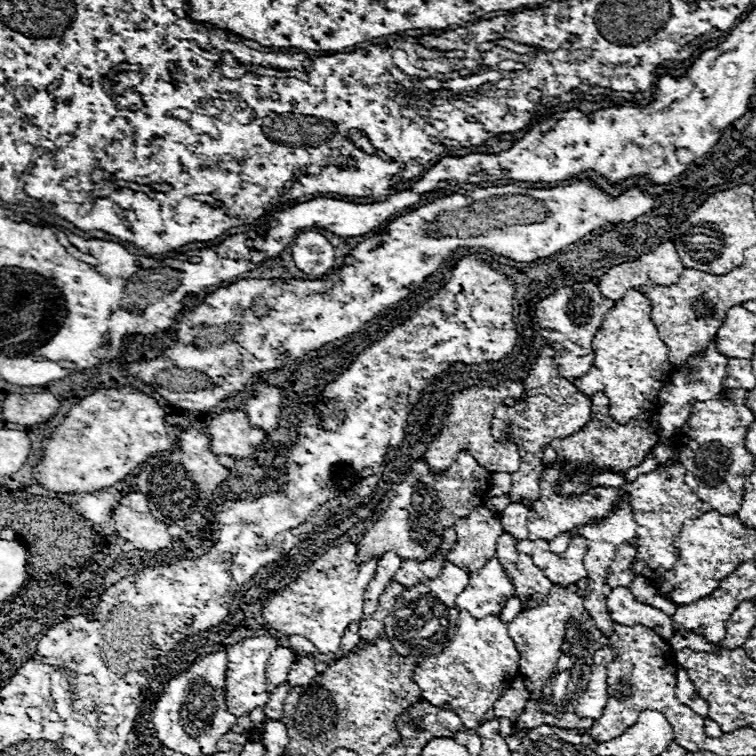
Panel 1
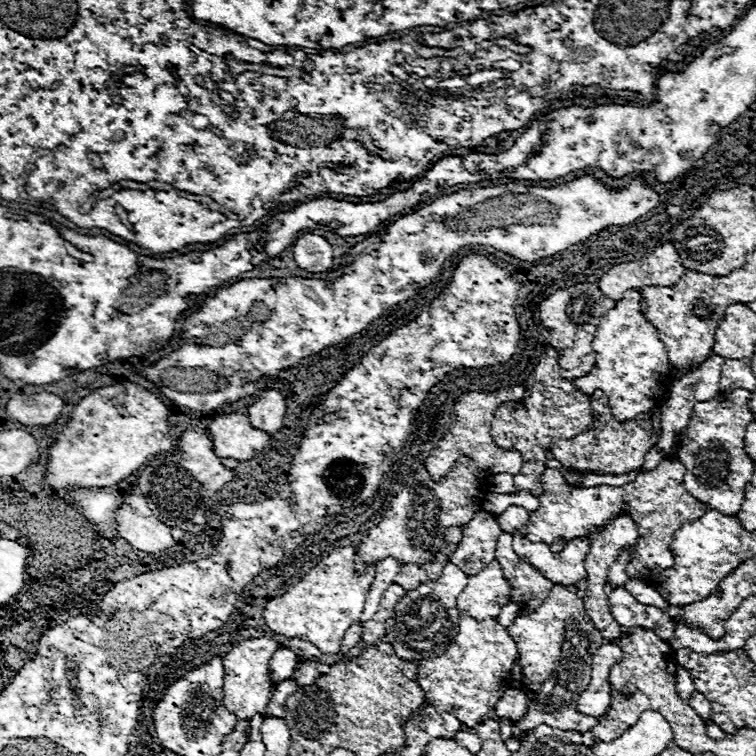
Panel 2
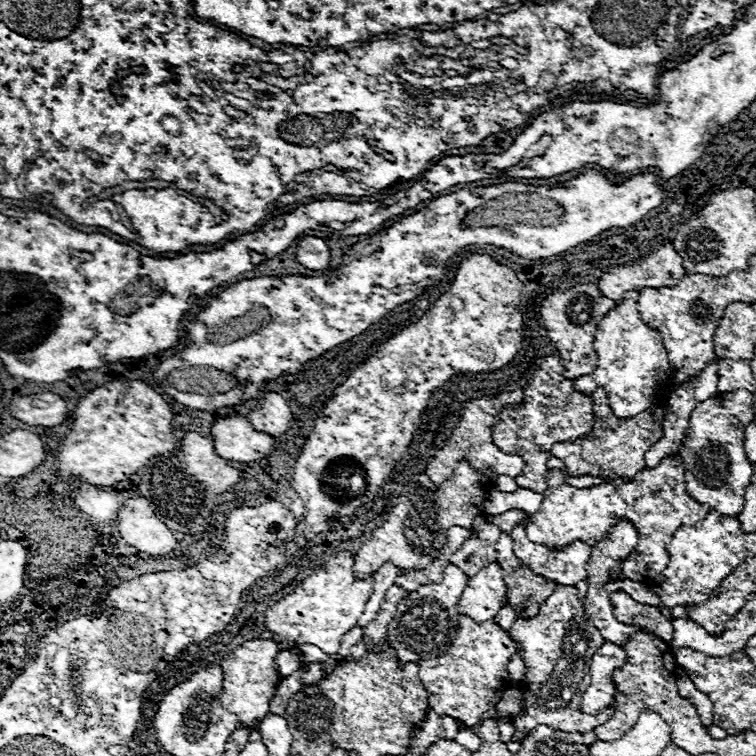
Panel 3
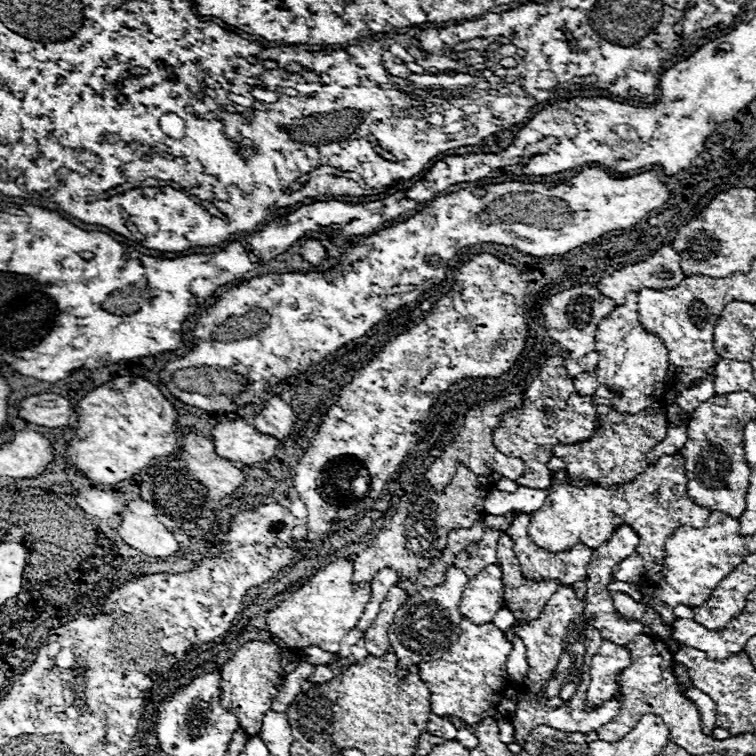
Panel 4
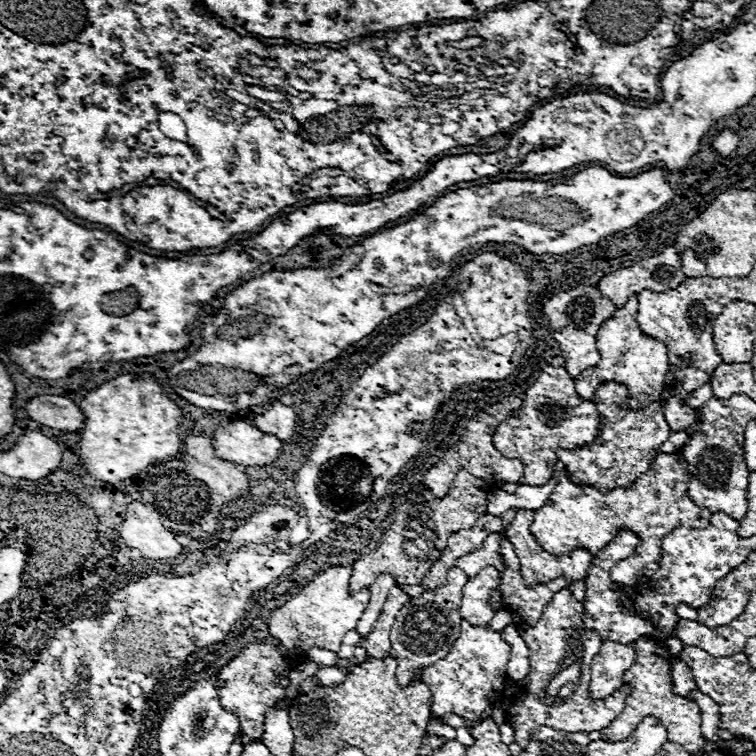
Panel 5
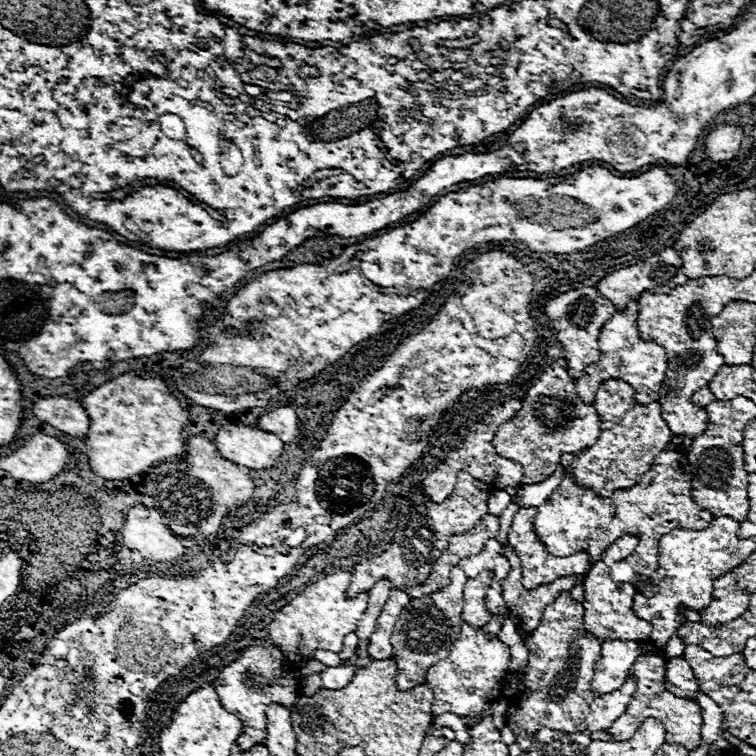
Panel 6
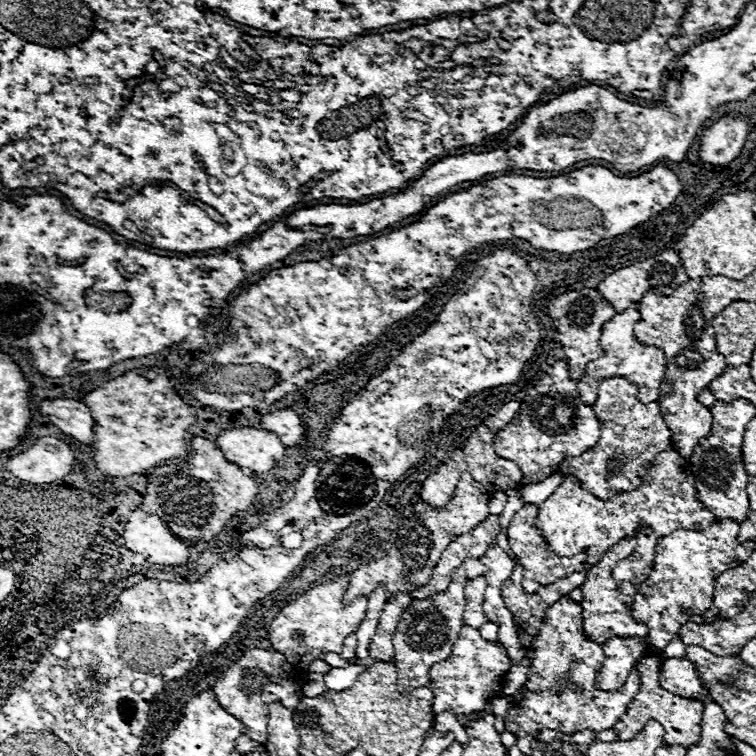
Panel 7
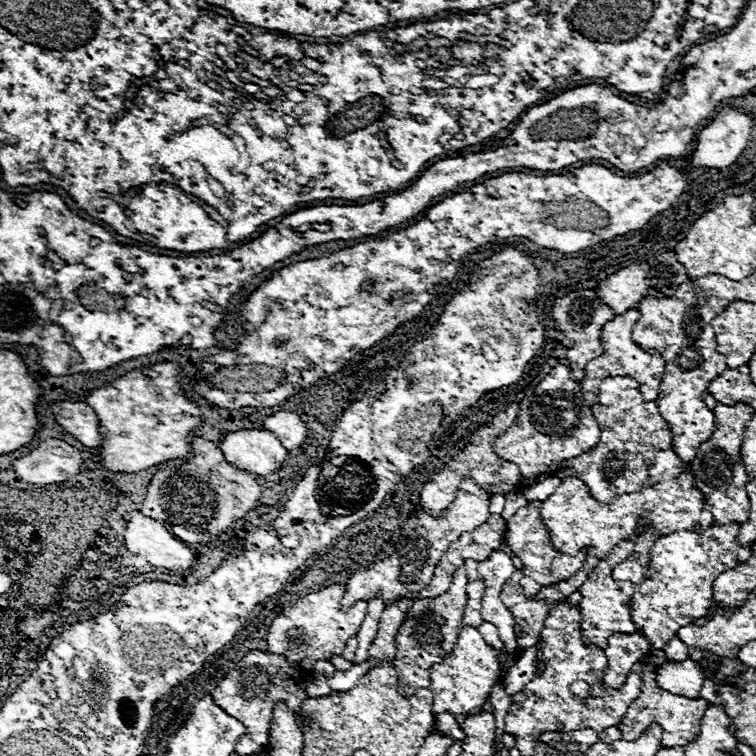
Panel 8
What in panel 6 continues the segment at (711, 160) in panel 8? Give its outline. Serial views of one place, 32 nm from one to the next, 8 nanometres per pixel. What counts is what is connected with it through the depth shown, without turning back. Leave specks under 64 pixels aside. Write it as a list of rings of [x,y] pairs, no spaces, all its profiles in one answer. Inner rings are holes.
[[[718,126],[716,130],[712,130],[704,144],[706,144],[706,154],[710,156],[710,160],[714,162],[724,162],[724,160],[732,160],[736,150],[742,144],[742,128],[740,126]]]

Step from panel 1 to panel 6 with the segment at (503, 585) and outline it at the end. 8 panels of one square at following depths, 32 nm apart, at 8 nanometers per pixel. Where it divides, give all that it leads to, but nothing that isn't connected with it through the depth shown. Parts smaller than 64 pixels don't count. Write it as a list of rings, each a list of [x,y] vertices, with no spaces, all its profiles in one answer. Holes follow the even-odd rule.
[[[492,570],[480,572],[476,578],[468,580],[464,586],[464,606],[462,618],[470,622],[470,626],[484,626],[490,622],[492,614],[486,608],[486,590],[492,584]]]

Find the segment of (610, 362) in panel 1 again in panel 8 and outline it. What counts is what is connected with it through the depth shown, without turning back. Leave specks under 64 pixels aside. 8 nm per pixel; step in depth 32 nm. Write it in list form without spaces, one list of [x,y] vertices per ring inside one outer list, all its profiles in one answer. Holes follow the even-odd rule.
[[[636,308],[614,316],[612,322],[606,322],[602,328],[602,348],[604,354],[592,362],[588,362],[585,368],[583,380],[579,383],[582,392],[582,398],[586,406],[594,406],[598,398],[598,384],[604,378],[612,376],[629,376],[635,378],[641,389],[644,401],[655,401],[659,394],[659,385],[661,383],[662,372],[664,372],[664,356],[660,356],[658,350],[642,350],[634,340],[632,340],[632,320],[638,320],[640,314]]]

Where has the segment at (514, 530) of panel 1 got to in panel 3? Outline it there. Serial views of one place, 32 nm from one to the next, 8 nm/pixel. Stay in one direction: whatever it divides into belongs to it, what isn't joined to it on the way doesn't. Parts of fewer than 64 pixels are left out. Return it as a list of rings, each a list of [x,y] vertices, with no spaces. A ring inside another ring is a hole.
[[[511,509],[498,516],[489,516],[490,522],[496,524],[503,532],[509,532],[521,520],[528,518],[526,512],[519,509]]]

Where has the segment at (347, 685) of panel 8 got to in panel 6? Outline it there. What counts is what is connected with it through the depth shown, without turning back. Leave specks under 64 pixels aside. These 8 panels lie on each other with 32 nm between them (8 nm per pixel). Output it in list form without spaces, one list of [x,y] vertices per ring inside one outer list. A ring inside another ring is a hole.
[[[332,666],[320,672],[320,678],[326,688],[342,688],[354,676],[354,666]]]

